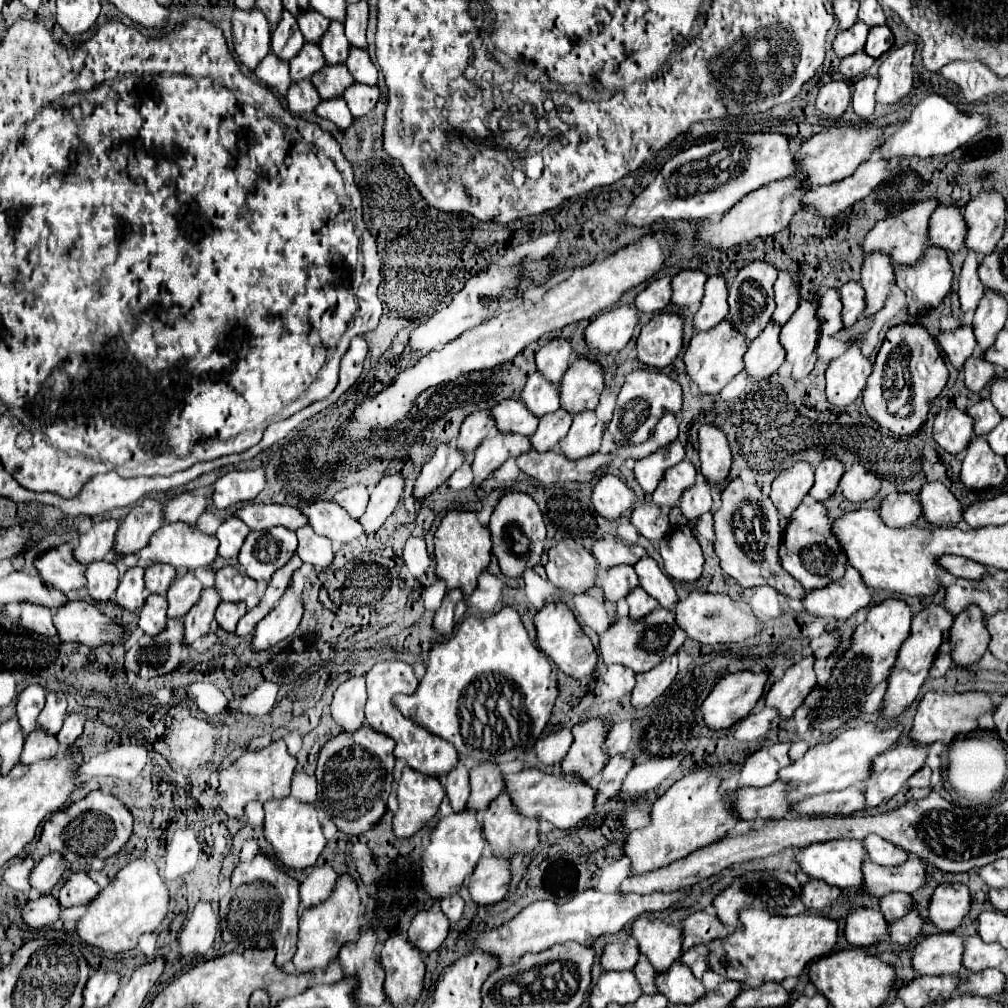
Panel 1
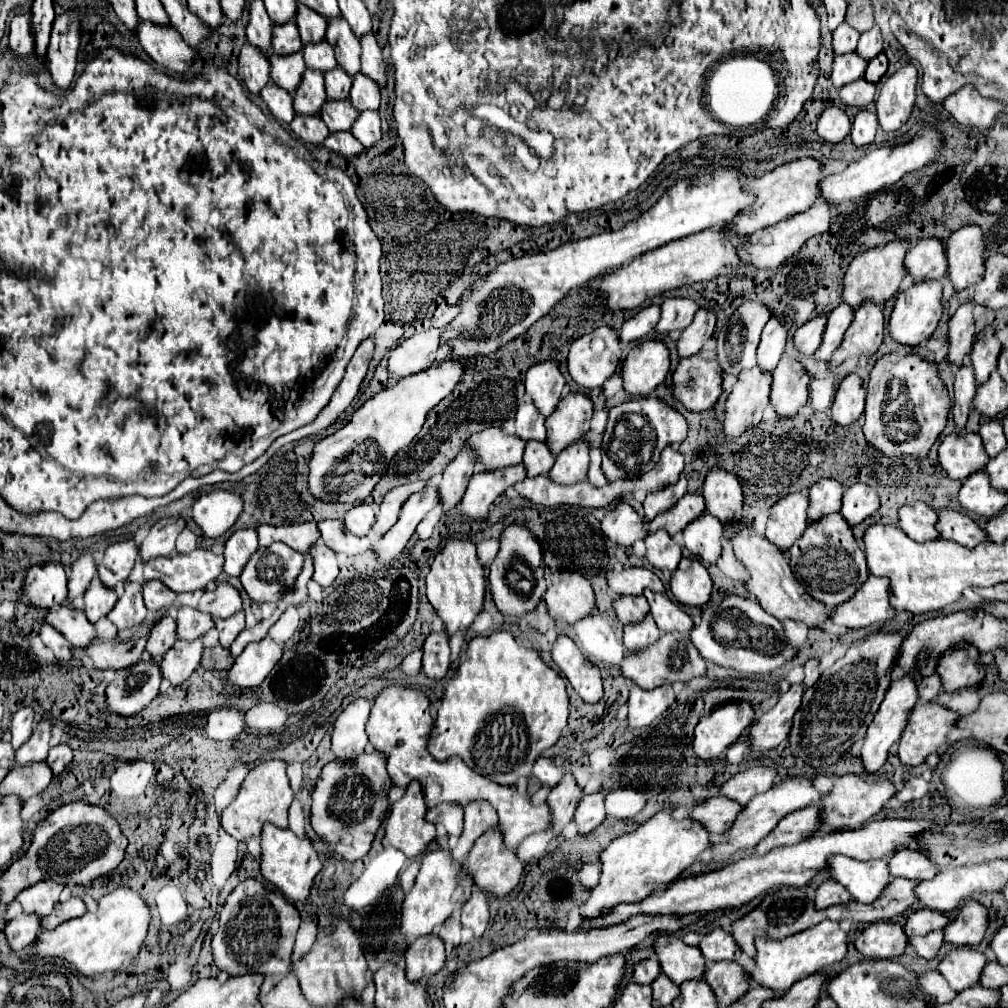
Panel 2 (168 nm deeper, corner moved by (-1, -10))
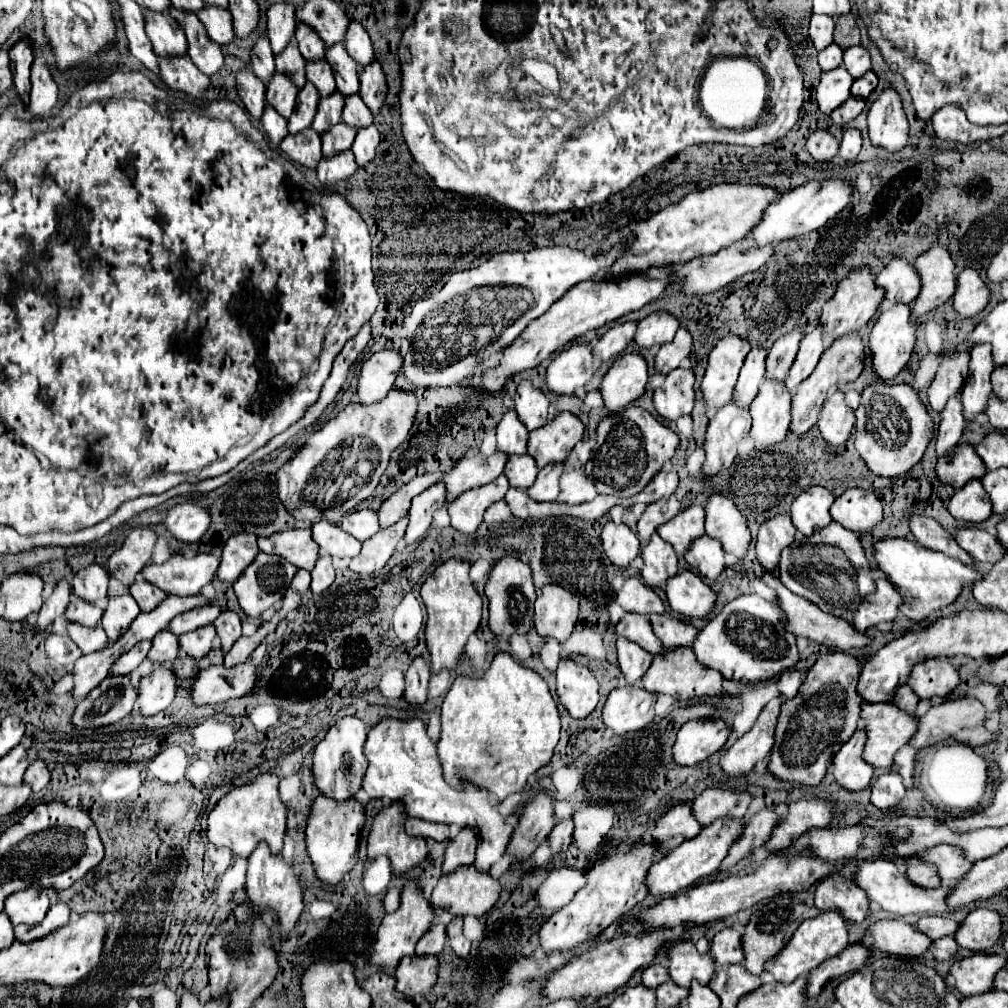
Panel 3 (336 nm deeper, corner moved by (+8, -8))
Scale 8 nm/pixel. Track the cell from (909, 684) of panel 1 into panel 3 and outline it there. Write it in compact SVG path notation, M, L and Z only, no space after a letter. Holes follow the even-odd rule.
M855 730L849 742L845 742L841 750L833 756L833 778L847 792L863 790L871 782L873 768L861 758L863 746L865 746L865 732Z

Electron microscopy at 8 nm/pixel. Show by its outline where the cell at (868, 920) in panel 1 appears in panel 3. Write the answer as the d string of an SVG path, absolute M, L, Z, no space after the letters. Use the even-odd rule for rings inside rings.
M881 920L867 928L863 944L893 956L921 958L933 944L933 940L915 930L905 920Z

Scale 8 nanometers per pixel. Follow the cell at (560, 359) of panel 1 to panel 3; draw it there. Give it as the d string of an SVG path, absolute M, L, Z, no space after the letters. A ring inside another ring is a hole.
M529 380L519 384L513 400L515 400L515 412L529 432L547 424L549 400Z

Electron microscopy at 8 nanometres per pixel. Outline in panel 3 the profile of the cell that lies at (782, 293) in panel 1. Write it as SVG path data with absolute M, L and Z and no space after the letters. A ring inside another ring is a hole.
M751 348L751 352L745 358L745 364L733 390L733 402L741 408L747 408L751 400L757 396L759 384L765 376L765 354L767 352L763 348Z

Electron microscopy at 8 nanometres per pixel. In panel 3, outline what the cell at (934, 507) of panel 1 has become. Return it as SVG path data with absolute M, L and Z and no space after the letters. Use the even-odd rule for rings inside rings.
M975 526L957 530L955 540L965 552L969 552L981 564L995 564L1007 554L1007 550L1001 548L999 538L995 538L987 530L975 528Z

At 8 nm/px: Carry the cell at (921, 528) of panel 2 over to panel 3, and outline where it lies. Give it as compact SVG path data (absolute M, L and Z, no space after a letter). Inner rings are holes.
M913 516L909 526L911 526L911 532L913 532L915 540L921 546L937 550L937 552L945 552L951 558L957 558L959 562L965 562L965 566L975 566L975 560L955 542L953 534L943 530L943 526L937 520L933 520L929 516Z

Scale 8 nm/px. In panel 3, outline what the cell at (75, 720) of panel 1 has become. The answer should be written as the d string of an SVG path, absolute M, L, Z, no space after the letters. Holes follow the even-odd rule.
M35 760L33 764L29 764L29 768L27 768L27 772L25 772L23 782L25 782L27 786L31 786L33 794L39 794L39 792L47 786L49 776L51 776L51 774L49 774L47 764L45 764L43 760Z

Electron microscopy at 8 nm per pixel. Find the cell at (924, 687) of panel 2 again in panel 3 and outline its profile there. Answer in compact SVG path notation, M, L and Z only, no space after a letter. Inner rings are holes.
M907 684L905 686L899 686L897 698L893 698L893 704L899 706L899 710L905 710L907 714L913 714L915 712L917 702L919 702L919 698L915 696L915 692L911 692L911 688Z

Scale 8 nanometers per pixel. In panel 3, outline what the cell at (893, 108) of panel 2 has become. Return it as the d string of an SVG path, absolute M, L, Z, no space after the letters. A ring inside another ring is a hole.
M893 88L883 90L881 96L873 102L867 114L867 122L873 146L885 148L887 152L899 152L907 146L909 124L901 98Z

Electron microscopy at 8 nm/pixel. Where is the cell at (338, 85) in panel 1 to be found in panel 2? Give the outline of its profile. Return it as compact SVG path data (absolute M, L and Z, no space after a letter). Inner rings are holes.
M328 100L322 106L322 120L326 122L330 132L350 130L352 122L356 120L358 110L350 104L350 100Z

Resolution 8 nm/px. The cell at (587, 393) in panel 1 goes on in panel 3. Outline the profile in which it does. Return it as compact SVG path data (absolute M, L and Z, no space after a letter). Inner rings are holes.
M569 412L559 414L555 420L533 430L527 442L527 454L535 458L537 468L565 462L575 444L583 438L585 426Z

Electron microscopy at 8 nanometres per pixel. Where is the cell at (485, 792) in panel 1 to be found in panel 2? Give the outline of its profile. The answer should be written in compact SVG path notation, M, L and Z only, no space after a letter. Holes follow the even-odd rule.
M476 800L470 802L464 808L464 832L458 838L456 848L452 850L452 856L462 862L466 860L470 848L474 846L474 842L494 824L498 824L498 814L494 812L494 808L490 808L490 804L486 804L484 800Z

